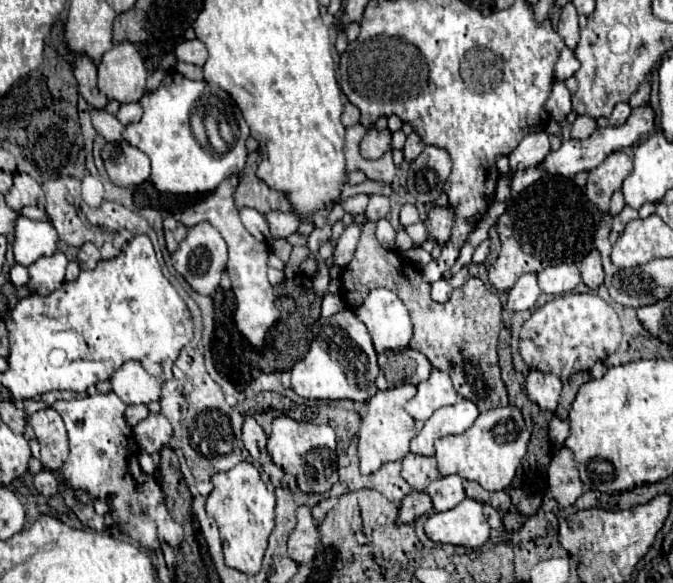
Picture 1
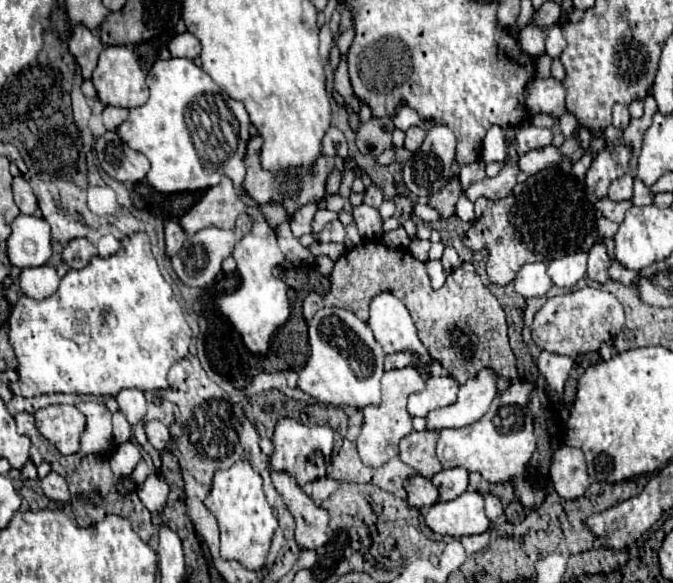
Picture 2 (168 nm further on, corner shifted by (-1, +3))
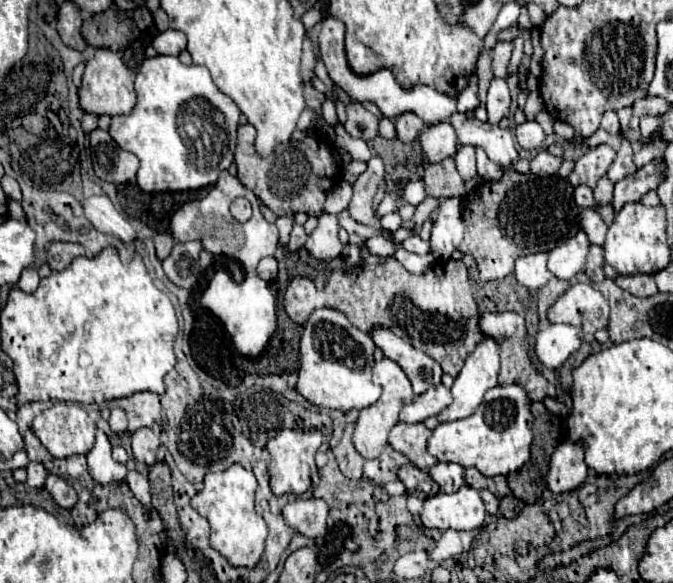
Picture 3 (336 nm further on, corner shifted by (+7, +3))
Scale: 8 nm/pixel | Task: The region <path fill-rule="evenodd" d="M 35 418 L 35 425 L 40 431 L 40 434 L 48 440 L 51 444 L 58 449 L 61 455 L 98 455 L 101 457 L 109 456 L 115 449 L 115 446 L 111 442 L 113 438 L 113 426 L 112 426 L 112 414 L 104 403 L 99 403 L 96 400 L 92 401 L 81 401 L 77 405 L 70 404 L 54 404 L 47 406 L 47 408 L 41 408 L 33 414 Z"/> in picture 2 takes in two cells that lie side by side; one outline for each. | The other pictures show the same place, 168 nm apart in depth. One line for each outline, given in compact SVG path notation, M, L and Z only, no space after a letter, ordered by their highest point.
M96 400L81 401L77 407L82 414L86 415L86 429L82 432L80 450L77 455L109 456L115 449L111 442L112 414L104 403Z
M54 404L33 414L40 434L58 449L61 455L77 454L80 450L86 415L77 405Z

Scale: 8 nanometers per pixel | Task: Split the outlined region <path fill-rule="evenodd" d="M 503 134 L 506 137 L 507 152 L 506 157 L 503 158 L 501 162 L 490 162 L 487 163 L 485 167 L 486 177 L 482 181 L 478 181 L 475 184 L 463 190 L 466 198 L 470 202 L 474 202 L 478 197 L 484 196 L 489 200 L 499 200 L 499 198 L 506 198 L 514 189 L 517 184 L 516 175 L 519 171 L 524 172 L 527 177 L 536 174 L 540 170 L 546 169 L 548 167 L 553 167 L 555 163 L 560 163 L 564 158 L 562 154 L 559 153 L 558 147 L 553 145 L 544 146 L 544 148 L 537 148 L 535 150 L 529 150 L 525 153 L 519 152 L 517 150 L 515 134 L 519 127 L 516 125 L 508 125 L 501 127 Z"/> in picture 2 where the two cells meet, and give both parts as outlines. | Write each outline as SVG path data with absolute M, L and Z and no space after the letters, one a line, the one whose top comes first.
M508 125L502 126L501 129L506 137L506 157L501 162L487 163L485 167L486 177L492 178L497 176L502 171L502 168L505 168L510 163L514 163L519 171L524 172L529 177L540 170L553 167L555 163L560 163L566 158L559 153L558 147L555 145L548 145L544 146L544 148L537 148L521 153L517 150L515 139L515 134L519 130L519 127Z
M514 163L508 164L495 177L485 177L482 181L463 190L466 198L470 202L474 202L478 197L484 196L489 200L499 200L499 198L506 198L517 184L516 175L519 169Z

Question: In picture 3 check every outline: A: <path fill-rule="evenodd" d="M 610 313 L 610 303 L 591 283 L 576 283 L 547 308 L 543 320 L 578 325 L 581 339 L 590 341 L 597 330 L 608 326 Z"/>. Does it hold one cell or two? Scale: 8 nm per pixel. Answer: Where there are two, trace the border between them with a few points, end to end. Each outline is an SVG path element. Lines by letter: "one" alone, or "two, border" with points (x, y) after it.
A: one

